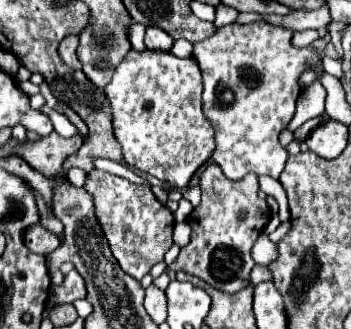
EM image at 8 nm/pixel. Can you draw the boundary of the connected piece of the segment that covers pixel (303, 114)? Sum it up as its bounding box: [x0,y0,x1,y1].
[288,79,326,132]

